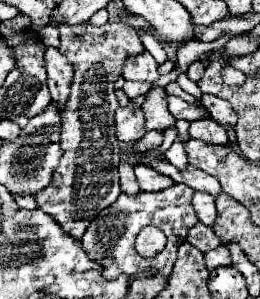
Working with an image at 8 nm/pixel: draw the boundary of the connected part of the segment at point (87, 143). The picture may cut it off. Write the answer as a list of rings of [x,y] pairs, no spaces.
[[[82,22],[78,26],[58,24],[56,28],[60,32],[60,52],[72,64],[74,78],[70,98],[62,110],[60,146],[64,154],[52,174],[50,186],[38,192],[34,200],[38,202],[38,208],[54,216],[70,236],[82,238],[84,230],[100,210],[114,204],[120,196],[120,146],[114,130],[114,110],[118,108],[118,100],[114,82],[122,74],[126,58],[142,54],[144,46],[138,32],[126,22],[108,22],[102,28],[92,22]]]

